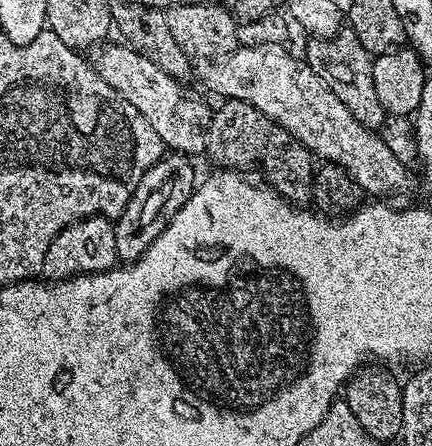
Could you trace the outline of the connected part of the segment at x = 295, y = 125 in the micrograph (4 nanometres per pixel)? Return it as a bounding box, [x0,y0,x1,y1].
[202,44,408,198]

